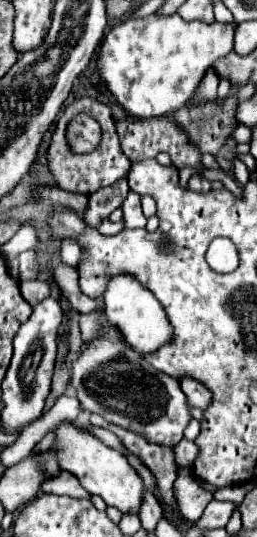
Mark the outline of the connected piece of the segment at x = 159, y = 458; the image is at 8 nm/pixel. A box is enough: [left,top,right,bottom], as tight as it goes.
[90,413,178,507]

